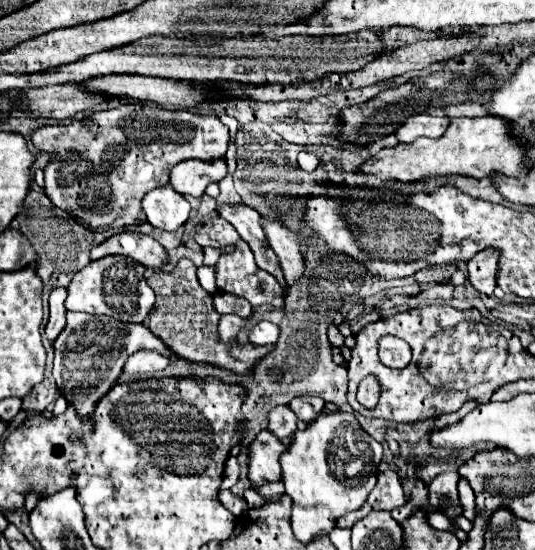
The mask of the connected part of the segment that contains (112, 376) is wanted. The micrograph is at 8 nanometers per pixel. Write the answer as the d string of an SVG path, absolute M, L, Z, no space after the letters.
M67 312L67 326L61 330L57 340L53 342L55 348L55 366L53 376L61 394L67 402L75 404L81 416L87 416L93 410L93 404L115 386L119 378L119 368L125 360L137 350L155 350L161 356L169 358L169 362L181 360L169 346L163 344L159 336L155 336L145 324L131 324L119 322L107 316L89 316L83 312Z

